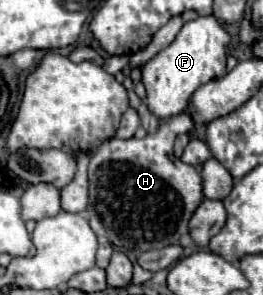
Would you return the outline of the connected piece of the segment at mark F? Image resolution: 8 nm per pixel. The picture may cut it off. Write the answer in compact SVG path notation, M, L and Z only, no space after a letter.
M199 16L191 22L185 22L175 40L157 52L143 68L143 84L147 90L147 106L149 110L159 116L161 120L181 114L189 106L191 94L201 86L225 74L225 60L227 60L227 46L229 46L229 32L225 26L213 16Z

